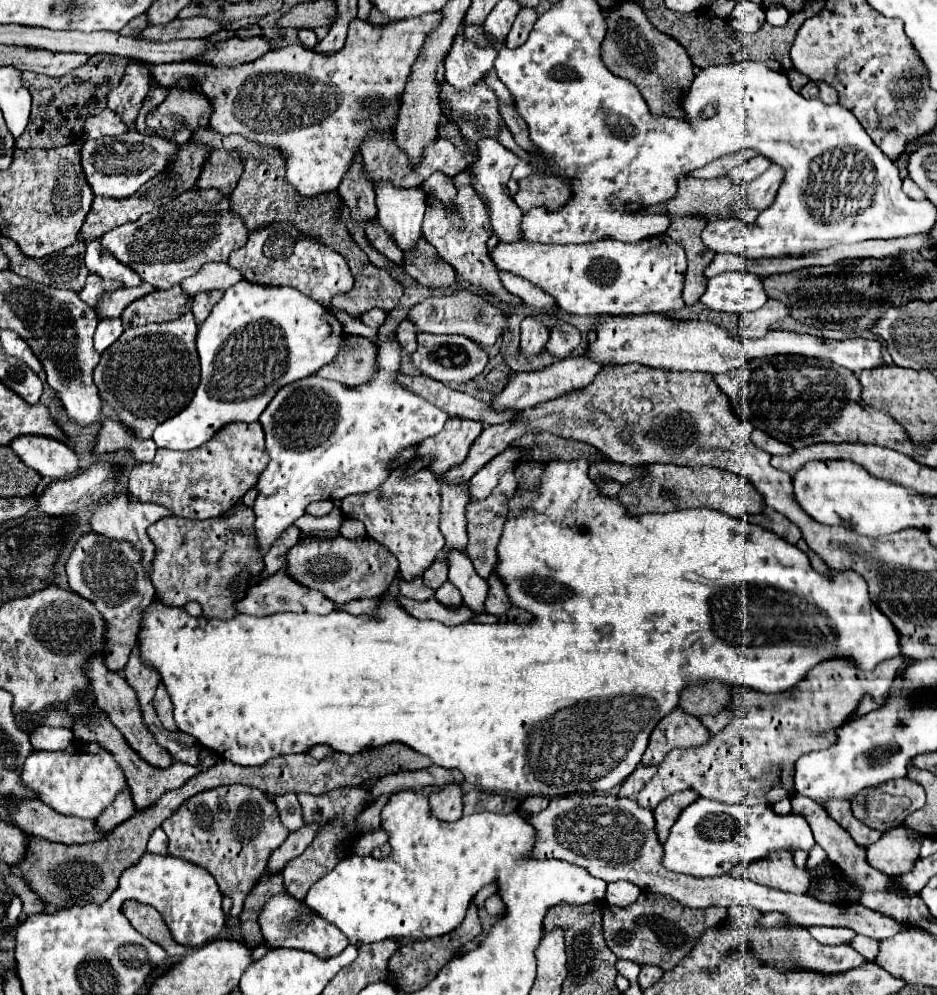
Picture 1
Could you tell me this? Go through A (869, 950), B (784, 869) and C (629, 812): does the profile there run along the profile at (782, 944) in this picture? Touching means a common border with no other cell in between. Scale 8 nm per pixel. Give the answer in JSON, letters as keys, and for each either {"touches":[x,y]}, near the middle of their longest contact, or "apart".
{"A":{"touches":[859,952]},"B":"apart","C":{"touches":[747,906]}}

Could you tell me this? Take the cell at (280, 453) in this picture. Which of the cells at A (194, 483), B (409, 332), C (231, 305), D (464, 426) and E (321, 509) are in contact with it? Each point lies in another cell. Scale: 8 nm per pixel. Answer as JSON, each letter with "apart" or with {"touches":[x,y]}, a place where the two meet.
{"A":{"touches":[265,450]},"B":{"touches":[398,340]},"C":{"touches":[281,388]},"D":{"touches":[437,433]},"E":{"touches":[317,501]}}

